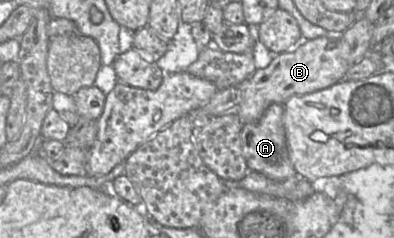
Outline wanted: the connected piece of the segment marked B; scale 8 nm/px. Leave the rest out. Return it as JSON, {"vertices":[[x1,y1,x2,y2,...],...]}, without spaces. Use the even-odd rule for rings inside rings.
{"vertices":[[343,35,341,39,330,39,326,36,318,37,316,39,308,40,304,45,296,49,295,51,287,51,283,52,280,54,277,54,276,57,271,61,271,63,264,69,256,69,256,71,245,81,243,81,238,87,241,90,242,93,242,100,237,108,237,115,240,118,240,121,243,125,248,124,248,123,254,123,258,121,262,115,264,114,265,110,273,103,278,103,278,104,284,104,287,99,289,99,292,96,298,96,298,95,305,95,309,93,313,93,322,89,326,89,341,80,344,79,346,72,348,69,351,67,352,64,349,63,348,61,348,46,346,43,343,41]]}

